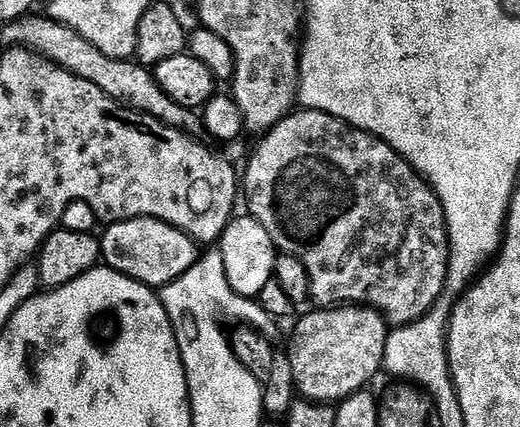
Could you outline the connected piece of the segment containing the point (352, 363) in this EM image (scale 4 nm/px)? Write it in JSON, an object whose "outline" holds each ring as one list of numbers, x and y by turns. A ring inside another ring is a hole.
{"outline":[[345,305,338,308,315,308,312,309,312,314,307,314,295,326,295,331,291,334,291,350,289,357,292,364,292,372,295,377,295,389,308,402,316,402,322,404,338,404,350,394,356,394,358,390,364,389,368,385,367,381,374,376,375,373,380,373,383,364,383,352,385,350,385,340,389,333,388,323,383,321,382,315,376,313,375,310,364,308,362,306]]}

